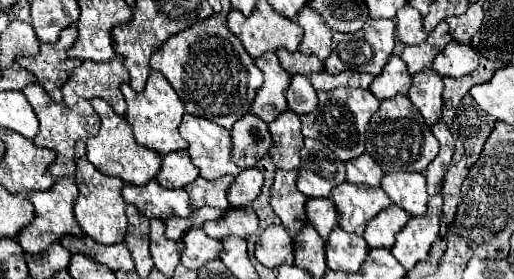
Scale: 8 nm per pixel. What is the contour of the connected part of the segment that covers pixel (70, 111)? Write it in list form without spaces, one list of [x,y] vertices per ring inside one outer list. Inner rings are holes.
[[[30,84],[22,92],[28,98],[28,102],[34,108],[34,114],[36,114],[36,118],[40,122],[40,130],[34,136],[34,144],[42,146],[42,148],[50,148],[50,150],[56,152],[56,160],[50,166],[50,174],[54,174],[54,178],[72,176],[74,174],[74,144],[80,138],[92,136],[90,126],[94,126],[94,134],[98,134],[100,118],[94,114],[88,100],[82,100],[82,102],[78,102],[74,106],[66,106],[64,102],[52,102],[50,96],[46,94],[46,90],[42,90],[40,84]]]

